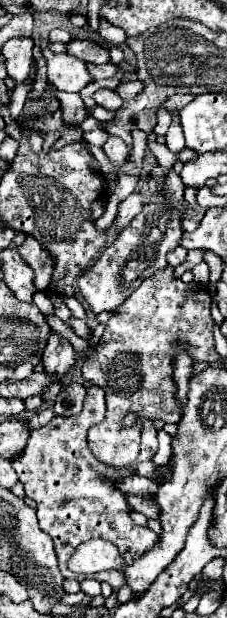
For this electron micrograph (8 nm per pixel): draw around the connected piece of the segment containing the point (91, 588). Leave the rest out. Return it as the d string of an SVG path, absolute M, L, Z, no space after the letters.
M85 579L80 583L80 589L87 596L94 598L100 595L101 585L94 579Z

